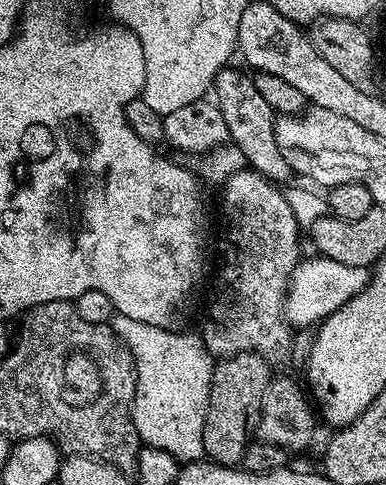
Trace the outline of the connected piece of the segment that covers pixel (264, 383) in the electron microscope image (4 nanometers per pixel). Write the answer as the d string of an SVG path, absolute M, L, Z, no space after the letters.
M236 353L234 357L224 357L211 370L211 394L203 428L204 454L217 465L238 466L242 462L247 446L252 444L262 411L266 391L273 380L273 373L267 366L268 358L261 353Z

